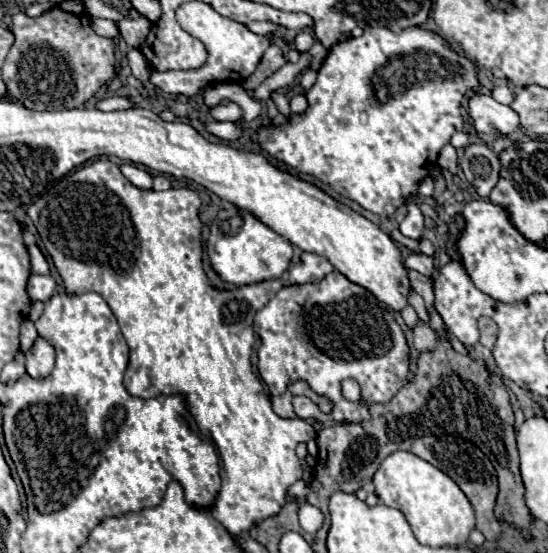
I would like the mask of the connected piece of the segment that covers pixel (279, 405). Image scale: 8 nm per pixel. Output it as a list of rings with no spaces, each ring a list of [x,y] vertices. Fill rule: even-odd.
[[[284,393],[284,395],[278,395],[278,397],[270,397],[270,403],[272,403],[272,409],[276,415],[280,417],[286,417],[286,419],[292,419],[292,409],[290,409],[290,393]]]

